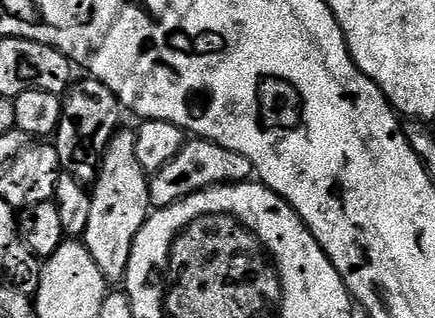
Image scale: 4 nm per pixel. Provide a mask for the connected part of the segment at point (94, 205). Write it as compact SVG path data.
M120 129L115 132L103 154L103 164L93 184L89 225L81 237L108 284L119 285L126 280L133 241L151 210L149 175L141 161L137 161L135 131Z

